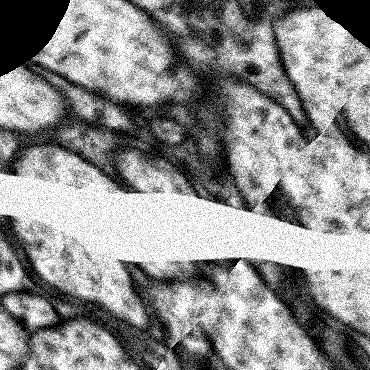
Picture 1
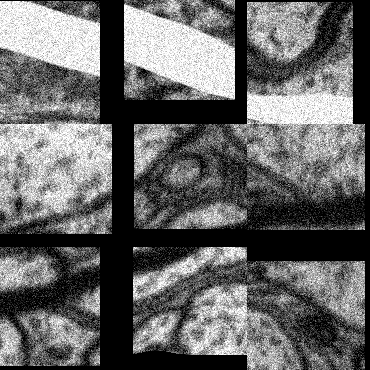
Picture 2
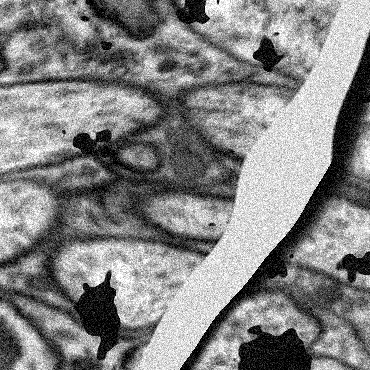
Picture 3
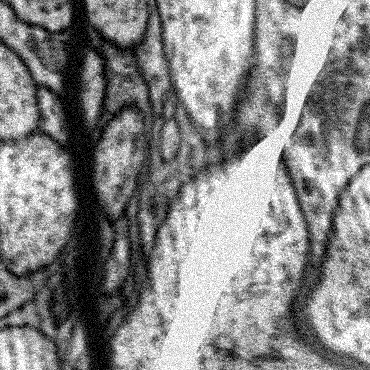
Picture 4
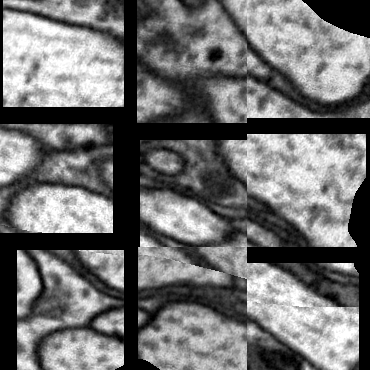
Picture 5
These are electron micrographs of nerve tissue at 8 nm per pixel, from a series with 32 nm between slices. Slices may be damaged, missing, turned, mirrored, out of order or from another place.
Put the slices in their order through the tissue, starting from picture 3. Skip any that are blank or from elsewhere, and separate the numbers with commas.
3, 2, 5, 1, 4

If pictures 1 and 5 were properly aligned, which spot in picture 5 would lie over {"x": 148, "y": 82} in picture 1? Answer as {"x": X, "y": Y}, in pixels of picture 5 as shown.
{"x": 111, "y": 88}

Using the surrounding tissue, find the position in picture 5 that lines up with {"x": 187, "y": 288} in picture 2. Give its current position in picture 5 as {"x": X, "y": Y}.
{"x": 163, "y": 296}

